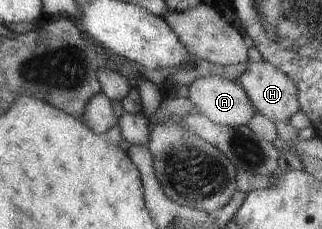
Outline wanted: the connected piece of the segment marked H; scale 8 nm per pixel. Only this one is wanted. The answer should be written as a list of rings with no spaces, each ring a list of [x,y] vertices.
[[[247,61],[247,67],[236,78],[258,115],[273,123],[288,122],[300,105],[296,85],[278,68],[267,62]]]

